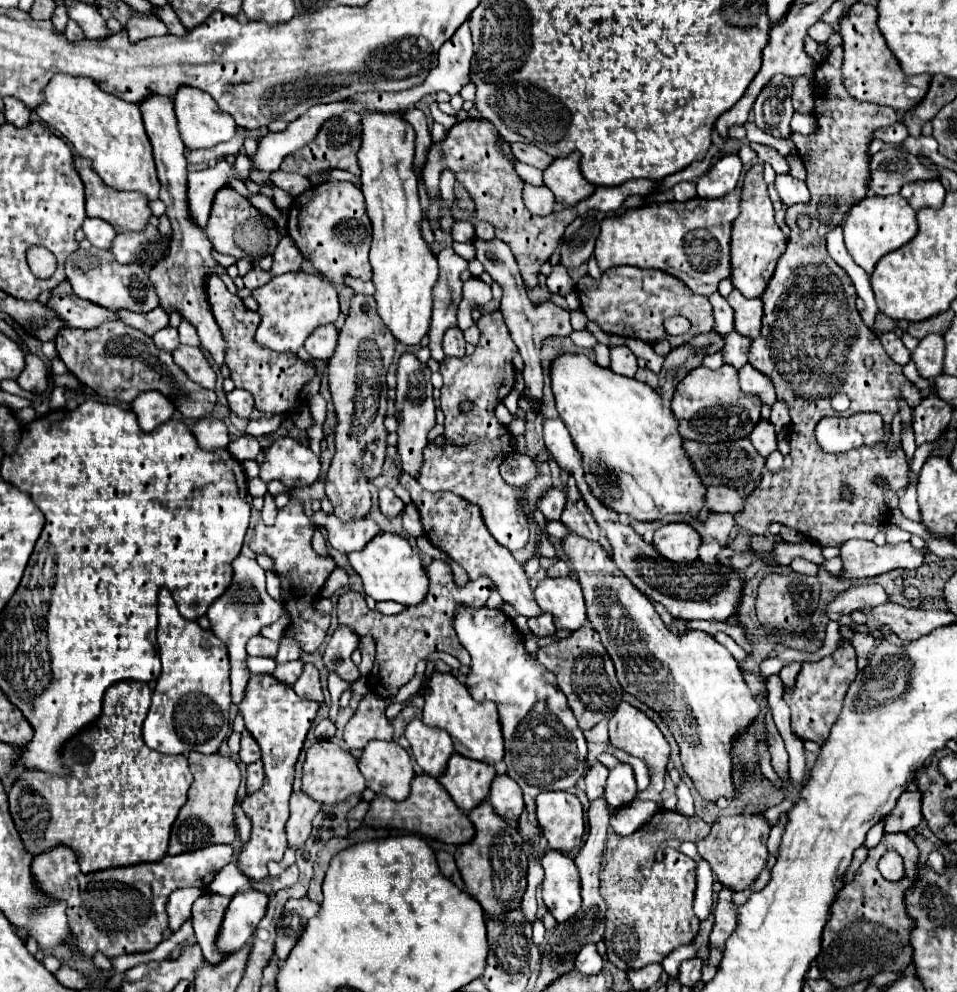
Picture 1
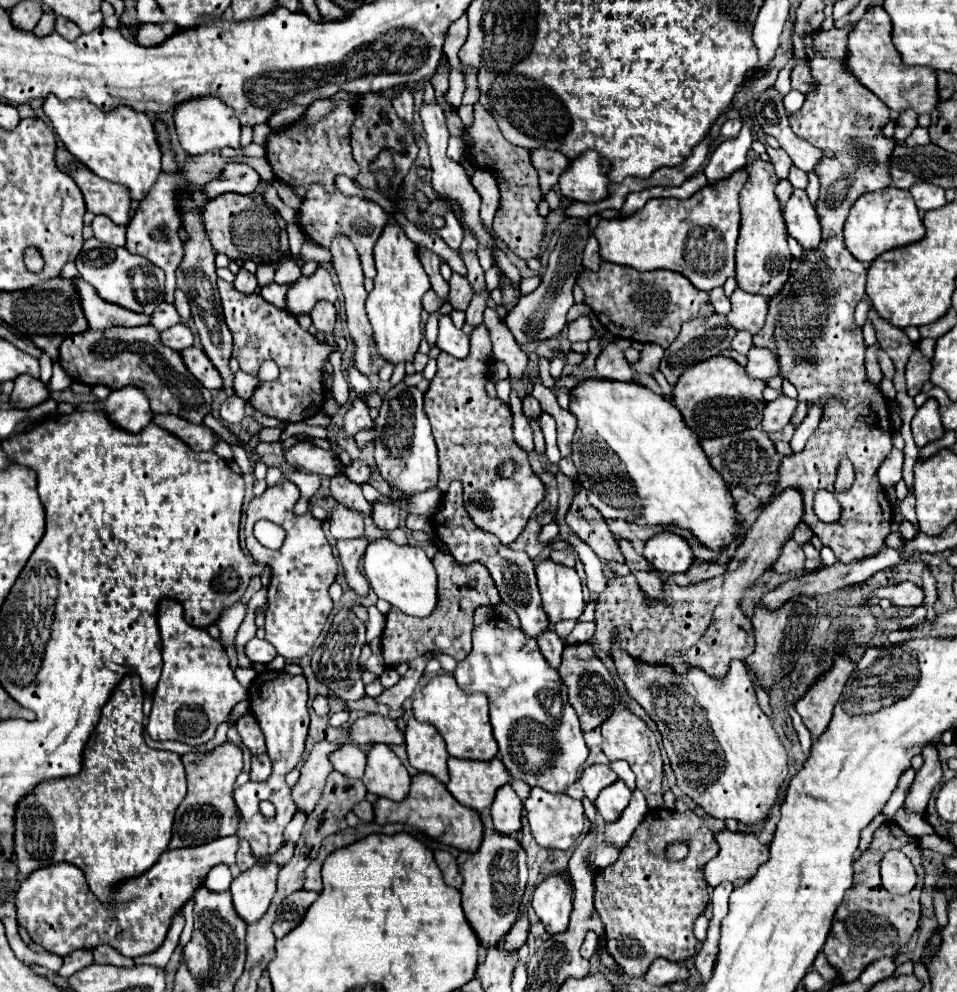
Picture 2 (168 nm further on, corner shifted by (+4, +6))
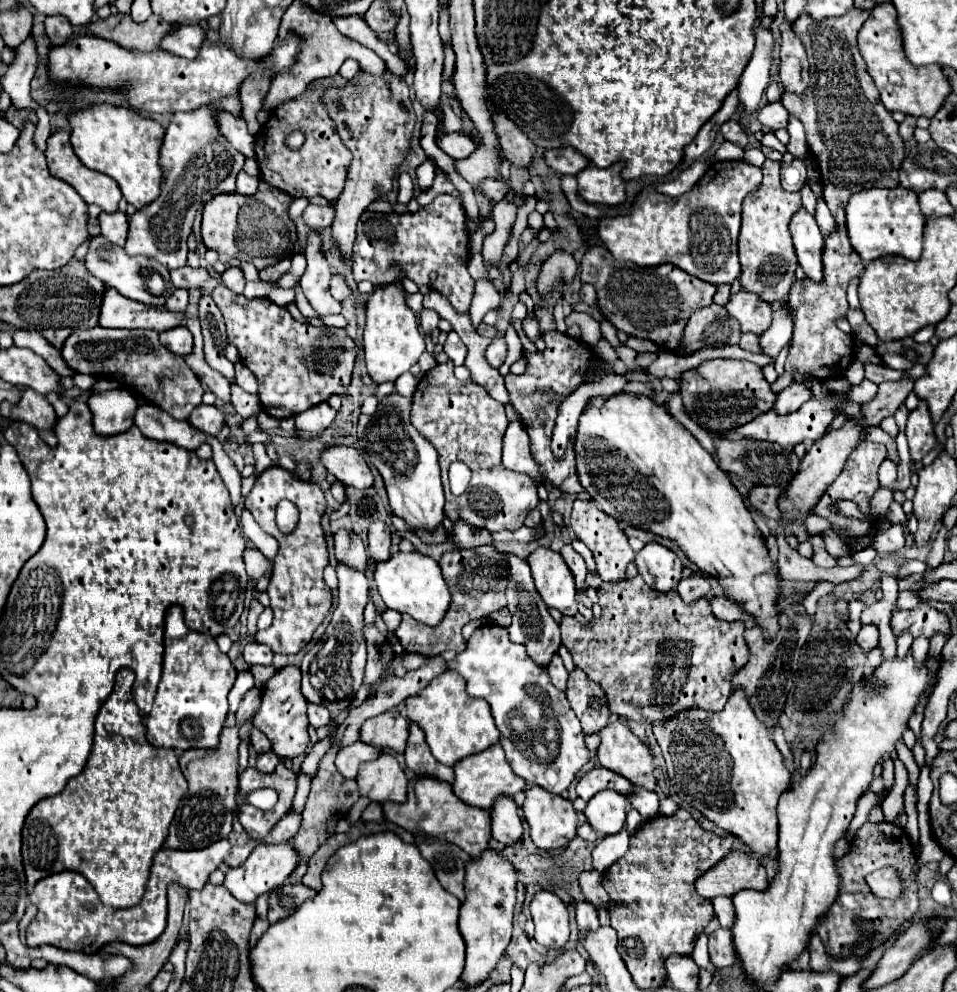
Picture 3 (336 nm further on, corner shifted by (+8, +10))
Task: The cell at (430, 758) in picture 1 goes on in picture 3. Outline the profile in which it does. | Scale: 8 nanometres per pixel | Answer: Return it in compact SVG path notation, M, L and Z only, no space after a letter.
M410 724L410 736L406 742L404 758L406 758L408 768L418 776L434 776L434 778L444 780L444 782L454 780L454 770L450 766L438 762L432 756L430 748L426 744L424 730L418 724Z

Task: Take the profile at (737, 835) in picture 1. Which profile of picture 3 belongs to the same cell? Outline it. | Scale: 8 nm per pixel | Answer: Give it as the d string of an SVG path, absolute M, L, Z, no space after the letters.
M730 850L720 864L712 866L696 880L696 890L702 894L702 898L710 900L720 894L732 896L742 888L762 890L766 884L768 876L758 858L740 850Z

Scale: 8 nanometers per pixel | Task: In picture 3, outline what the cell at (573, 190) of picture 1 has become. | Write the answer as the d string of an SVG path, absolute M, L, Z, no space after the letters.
M622 162L612 164L610 168L586 166L576 174L578 180L578 194L582 200L590 204L608 204L616 206L626 200L624 194L624 180L620 170L624 168Z

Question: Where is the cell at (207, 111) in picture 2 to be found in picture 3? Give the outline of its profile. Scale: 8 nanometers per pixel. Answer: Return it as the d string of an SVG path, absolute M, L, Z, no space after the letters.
M216 112L216 120L218 120L218 130L220 134L236 148L240 150L246 158L254 158L254 136L248 134L246 130L246 122L230 112Z

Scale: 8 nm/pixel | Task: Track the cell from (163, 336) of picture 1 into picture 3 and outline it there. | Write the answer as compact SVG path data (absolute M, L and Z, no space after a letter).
M176 326L160 332L160 340L162 344L166 344L166 348L170 348L170 352L178 356L186 356L186 352L190 352L192 348L192 334L186 326Z

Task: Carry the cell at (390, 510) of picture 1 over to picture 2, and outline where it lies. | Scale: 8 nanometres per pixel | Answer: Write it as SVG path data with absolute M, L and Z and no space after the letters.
M400 502L374 504L372 520L382 530L394 530L394 528L398 528L398 512L400 512Z

